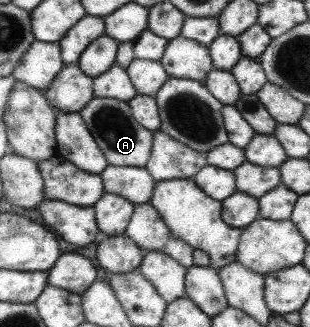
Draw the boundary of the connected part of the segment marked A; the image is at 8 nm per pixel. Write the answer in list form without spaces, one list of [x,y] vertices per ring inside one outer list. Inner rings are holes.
[[[92,98],[86,106],[78,112],[84,125],[98,149],[102,152],[107,165],[116,167],[134,166],[145,167],[152,146],[152,132],[144,129],[132,117],[126,102],[110,98]]]

